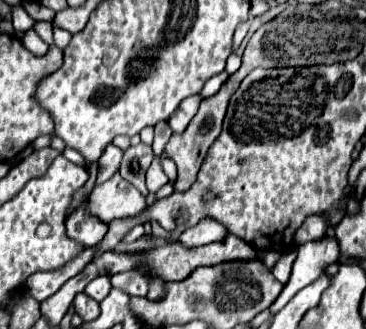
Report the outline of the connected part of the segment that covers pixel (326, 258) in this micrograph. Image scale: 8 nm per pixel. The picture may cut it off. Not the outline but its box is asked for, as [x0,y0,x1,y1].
[271,237,341,313]

